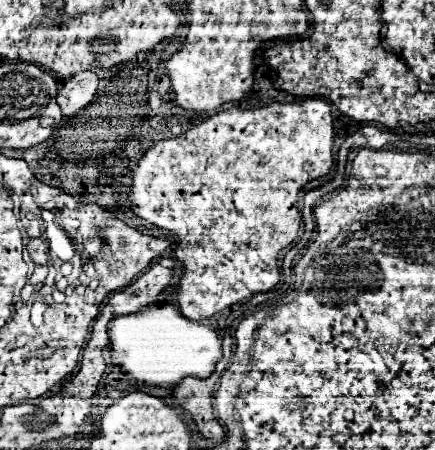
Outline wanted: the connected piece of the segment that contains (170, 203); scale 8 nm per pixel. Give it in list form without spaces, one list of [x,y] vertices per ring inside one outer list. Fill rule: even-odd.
[[[312,97],[312,99],[304,99],[304,101],[292,101],[292,103],[270,103],[270,105],[258,107],[258,109],[220,111],[220,113],[204,119],[202,123],[194,125],[186,133],[182,133],[174,139],[168,139],[168,141],[160,141],[144,151],[136,169],[132,171],[130,211],[134,211],[138,217],[146,219],[148,223],[152,223],[156,227],[172,231],[178,237],[178,245],[176,245],[174,253],[176,253],[176,259],[184,265],[184,273],[180,275],[180,283],[178,283],[178,305],[180,305],[180,313],[186,319],[200,321],[200,319],[212,317],[214,313],[218,313],[234,303],[248,301],[256,293],[264,293],[264,291],[274,289],[274,285],[280,281],[278,255],[282,249],[290,247],[298,239],[298,231],[300,231],[300,223],[302,223],[298,193],[310,181],[326,177],[330,173],[330,169],[334,167],[332,145],[334,145],[334,119],[332,119],[330,105],[324,99]]]

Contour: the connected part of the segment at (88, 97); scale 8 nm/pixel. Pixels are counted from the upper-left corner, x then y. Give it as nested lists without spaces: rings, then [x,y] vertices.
[[[80,71],[64,83],[68,83],[68,91],[62,91],[62,99],[58,105],[62,109],[62,115],[66,117],[66,115],[70,115],[72,109],[78,111],[94,99],[96,87],[98,87],[98,77],[94,71]]]

